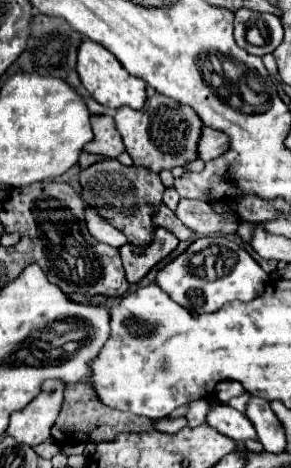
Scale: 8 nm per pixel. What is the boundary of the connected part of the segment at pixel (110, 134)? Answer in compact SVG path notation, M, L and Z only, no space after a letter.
M93 115L91 117L95 139L83 147L87 153L95 153L101 157L117 159L121 153L125 153L125 145L121 141L121 135L115 129L115 123L109 115Z

